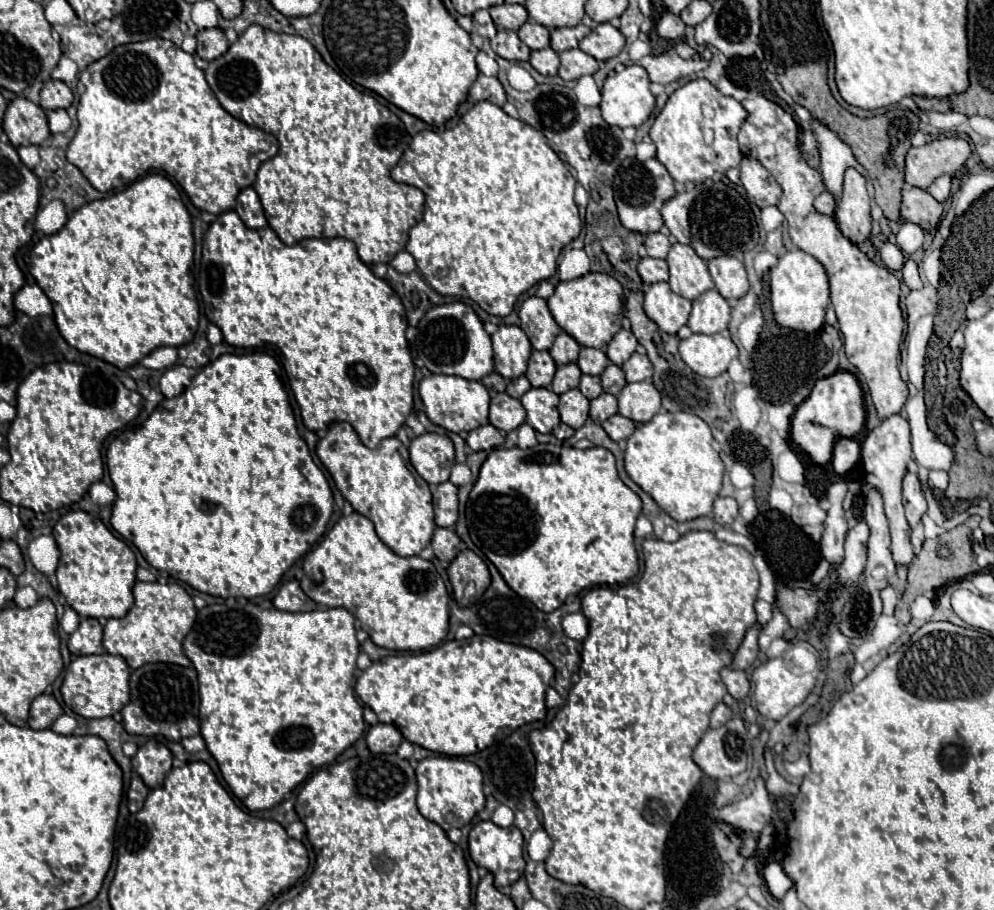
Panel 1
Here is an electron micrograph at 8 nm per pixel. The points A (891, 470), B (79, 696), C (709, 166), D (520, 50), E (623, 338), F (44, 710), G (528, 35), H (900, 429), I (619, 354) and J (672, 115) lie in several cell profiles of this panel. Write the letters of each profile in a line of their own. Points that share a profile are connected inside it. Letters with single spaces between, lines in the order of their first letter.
A H
B
C J
D
E I
F
G

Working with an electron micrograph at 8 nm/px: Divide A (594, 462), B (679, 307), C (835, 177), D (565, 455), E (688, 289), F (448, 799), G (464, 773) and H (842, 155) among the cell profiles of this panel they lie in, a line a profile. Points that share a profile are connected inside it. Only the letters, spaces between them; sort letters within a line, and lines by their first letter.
A D
B
C H
E
F G

